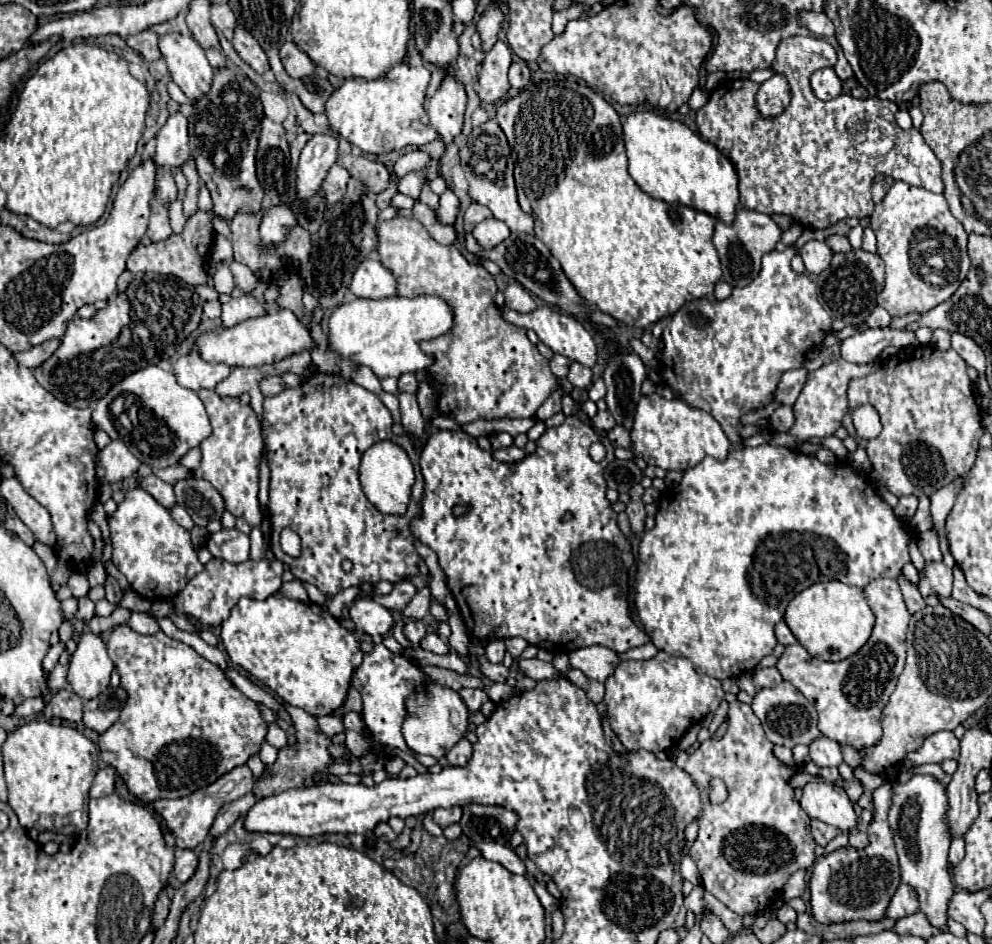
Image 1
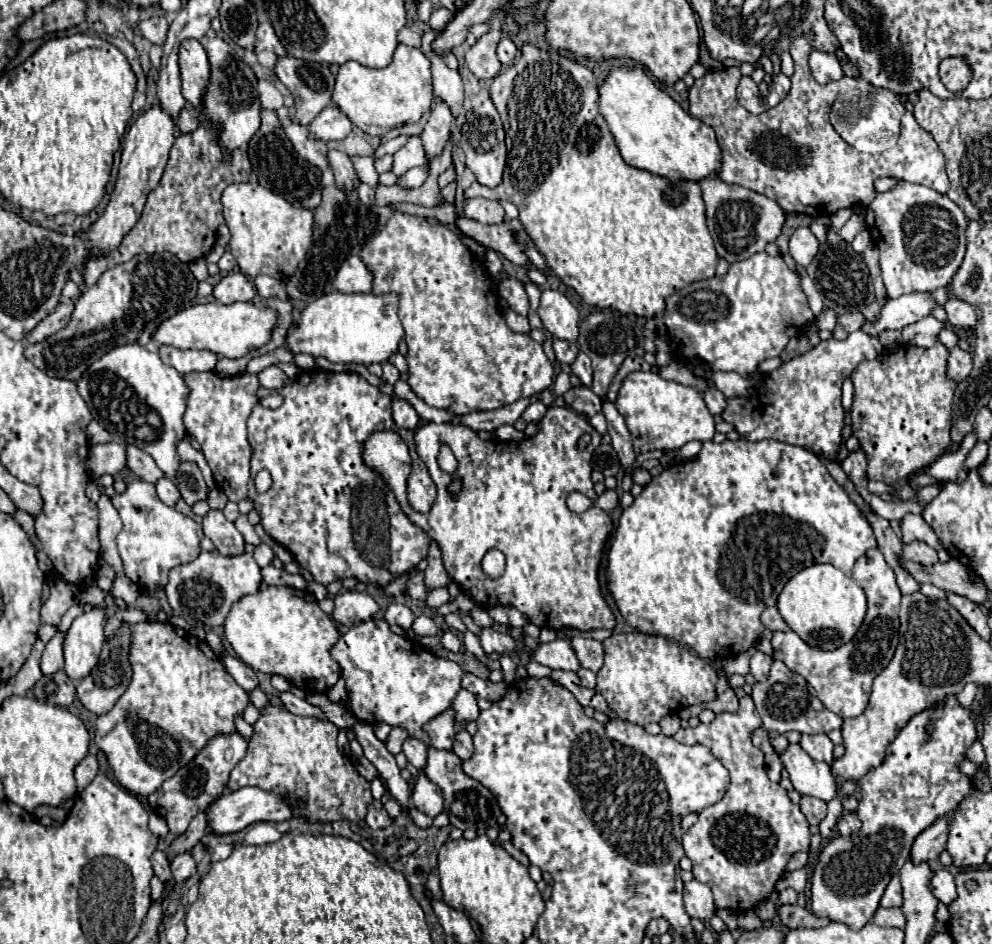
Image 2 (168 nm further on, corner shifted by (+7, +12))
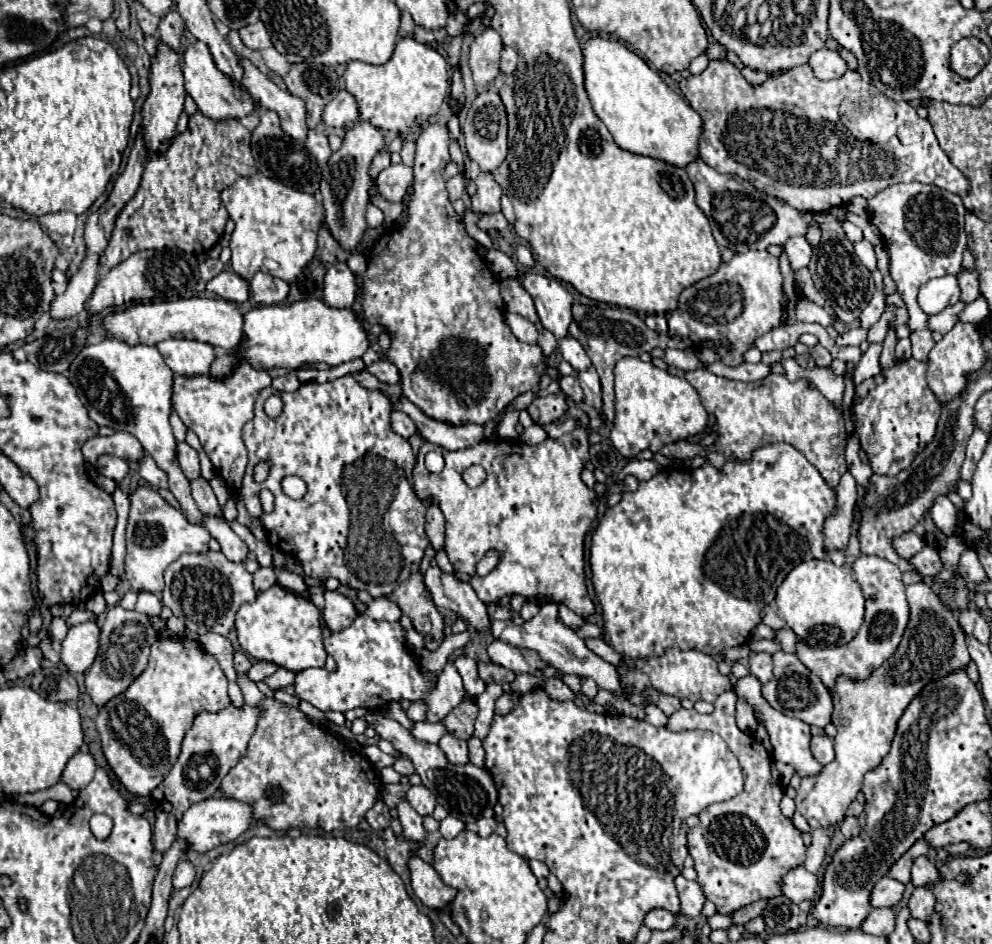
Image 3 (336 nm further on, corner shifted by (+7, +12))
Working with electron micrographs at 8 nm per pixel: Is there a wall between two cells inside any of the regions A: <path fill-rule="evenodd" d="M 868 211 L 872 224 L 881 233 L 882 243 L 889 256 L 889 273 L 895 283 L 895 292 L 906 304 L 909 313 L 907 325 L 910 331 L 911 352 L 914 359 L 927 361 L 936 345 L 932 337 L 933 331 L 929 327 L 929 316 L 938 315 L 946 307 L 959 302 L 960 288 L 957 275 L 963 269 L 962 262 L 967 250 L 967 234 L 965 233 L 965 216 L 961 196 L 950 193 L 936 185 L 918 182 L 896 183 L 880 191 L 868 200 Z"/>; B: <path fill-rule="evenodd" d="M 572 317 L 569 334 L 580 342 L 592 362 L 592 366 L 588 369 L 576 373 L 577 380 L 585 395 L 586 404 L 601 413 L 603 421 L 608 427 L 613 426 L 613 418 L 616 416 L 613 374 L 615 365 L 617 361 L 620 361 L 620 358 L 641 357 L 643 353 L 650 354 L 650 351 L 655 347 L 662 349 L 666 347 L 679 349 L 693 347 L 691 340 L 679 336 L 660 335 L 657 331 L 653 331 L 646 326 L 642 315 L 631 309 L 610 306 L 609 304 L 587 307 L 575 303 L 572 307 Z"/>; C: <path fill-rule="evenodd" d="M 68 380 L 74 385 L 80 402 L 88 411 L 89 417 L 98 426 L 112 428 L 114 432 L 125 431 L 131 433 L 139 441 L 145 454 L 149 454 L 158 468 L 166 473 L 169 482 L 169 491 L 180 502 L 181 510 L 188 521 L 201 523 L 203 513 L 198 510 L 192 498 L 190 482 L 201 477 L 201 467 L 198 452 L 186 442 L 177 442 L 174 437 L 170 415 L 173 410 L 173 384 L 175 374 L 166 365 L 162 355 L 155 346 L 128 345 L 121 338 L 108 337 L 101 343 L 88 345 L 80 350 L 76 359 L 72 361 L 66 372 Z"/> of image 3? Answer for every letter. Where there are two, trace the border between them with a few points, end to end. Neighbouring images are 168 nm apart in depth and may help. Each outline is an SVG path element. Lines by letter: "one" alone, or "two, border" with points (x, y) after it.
A: two, border (956, 276), (948, 274), (934, 277), (918, 289), (916, 304), (929, 315)
B: two, border (592, 365), (600, 383), (600, 412)
C: two, border (177, 442), (177, 463), (181, 471), (191, 481)

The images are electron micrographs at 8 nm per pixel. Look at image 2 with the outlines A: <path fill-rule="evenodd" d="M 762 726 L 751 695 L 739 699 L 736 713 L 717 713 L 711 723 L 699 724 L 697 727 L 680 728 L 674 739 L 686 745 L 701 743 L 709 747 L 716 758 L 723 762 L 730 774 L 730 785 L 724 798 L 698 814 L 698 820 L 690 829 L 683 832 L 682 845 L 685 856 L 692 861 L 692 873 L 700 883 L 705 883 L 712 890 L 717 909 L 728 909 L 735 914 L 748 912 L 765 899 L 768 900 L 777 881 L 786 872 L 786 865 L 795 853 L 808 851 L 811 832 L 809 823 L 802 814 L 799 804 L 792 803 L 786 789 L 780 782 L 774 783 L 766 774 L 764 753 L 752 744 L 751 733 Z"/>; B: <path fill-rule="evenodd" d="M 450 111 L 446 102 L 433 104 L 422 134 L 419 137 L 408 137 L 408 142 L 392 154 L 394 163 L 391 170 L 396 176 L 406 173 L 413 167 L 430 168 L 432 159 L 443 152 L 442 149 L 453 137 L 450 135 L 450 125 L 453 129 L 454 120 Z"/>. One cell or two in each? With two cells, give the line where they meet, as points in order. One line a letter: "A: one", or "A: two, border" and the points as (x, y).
A: one
B: two, border (419, 137), (426, 159), (425, 165)

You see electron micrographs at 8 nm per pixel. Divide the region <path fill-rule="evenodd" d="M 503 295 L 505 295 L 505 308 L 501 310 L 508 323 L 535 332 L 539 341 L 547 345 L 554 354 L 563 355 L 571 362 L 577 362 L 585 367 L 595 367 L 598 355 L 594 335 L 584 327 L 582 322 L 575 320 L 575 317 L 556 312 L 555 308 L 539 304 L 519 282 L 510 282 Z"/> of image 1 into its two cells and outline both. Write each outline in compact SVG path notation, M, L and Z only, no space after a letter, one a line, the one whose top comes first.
M510 282L505 288L503 295L505 295L504 307L521 314L530 313L539 306L538 301L519 282Z
M539 304L535 310L524 314L509 308L501 310L503 317L508 323L513 323L513 325L535 332L537 337L539 337L539 341L547 345L554 354L563 355L571 362L577 362L580 365L585 365L585 367L595 367L598 355L594 335L584 327L582 322L575 320L575 317L564 316L564 314L556 312L555 308L550 308L545 304Z

